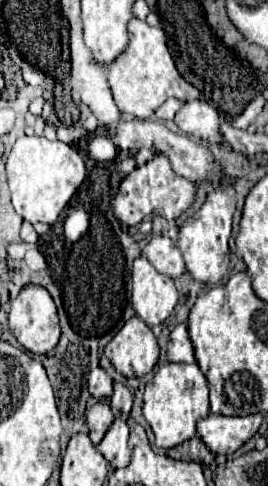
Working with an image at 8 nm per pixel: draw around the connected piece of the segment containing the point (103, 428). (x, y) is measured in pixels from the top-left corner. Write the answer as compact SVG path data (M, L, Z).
M96 402L94 406L90 406L86 410L86 424L90 428L90 440L94 446L100 444L100 440L104 438L104 434L112 426L112 422L114 422L114 414L112 414L108 402Z

